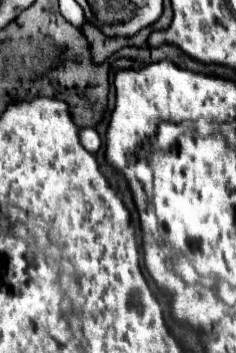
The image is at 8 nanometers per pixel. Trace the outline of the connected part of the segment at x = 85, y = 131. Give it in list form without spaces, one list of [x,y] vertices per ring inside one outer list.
[[[82,128],[80,130],[80,140],[82,140],[82,146],[92,154],[96,154],[102,146],[102,140],[100,140],[100,136],[94,128]]]

